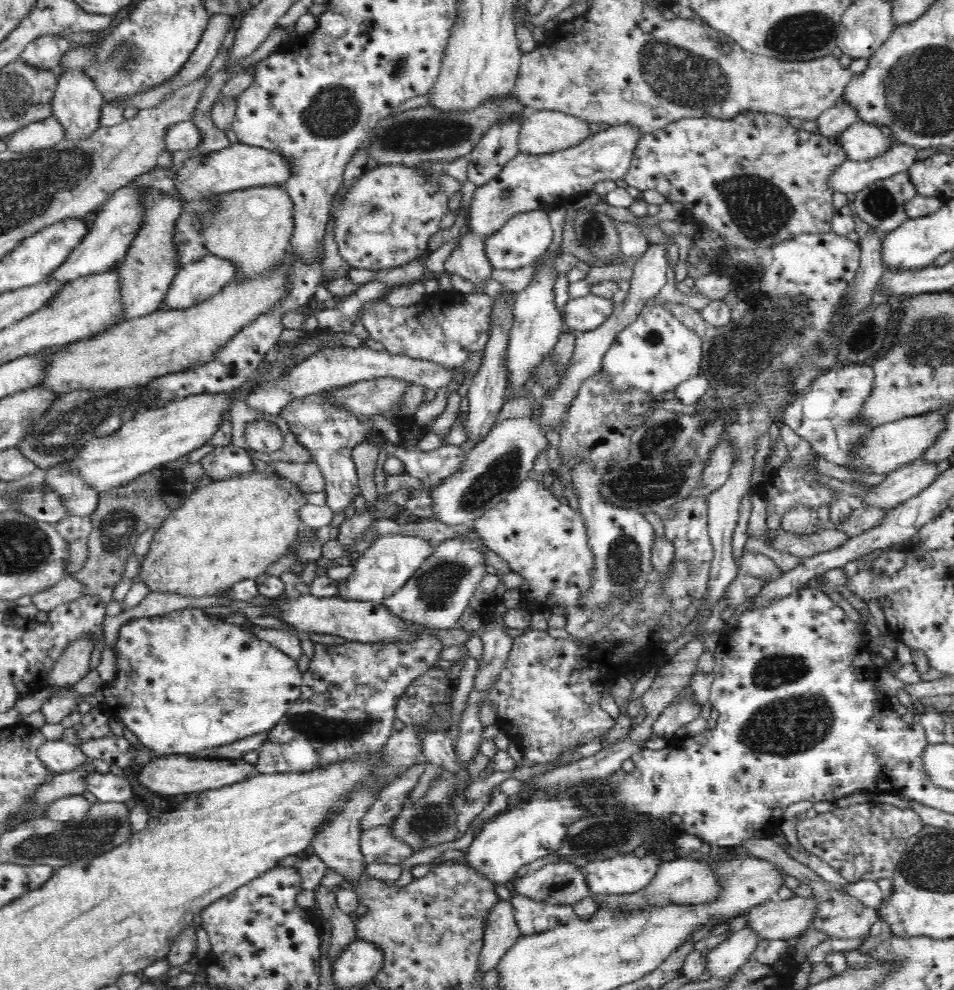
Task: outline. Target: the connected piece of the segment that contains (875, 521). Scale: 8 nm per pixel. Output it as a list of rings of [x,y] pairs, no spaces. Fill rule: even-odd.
[[[862,504],[850,513],[847,521],[837,526],[848,536],[855,537],[863,535],[871,528],[879,527],[879,524],[887,517],[892,508],[880,508],[873,504]]]

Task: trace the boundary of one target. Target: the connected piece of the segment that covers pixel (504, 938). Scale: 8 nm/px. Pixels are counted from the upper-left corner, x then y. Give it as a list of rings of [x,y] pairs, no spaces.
[[[511,899],[498,900],[484,918],[483,946],[479,954],[480,970],[488,972],[497,968],[499,960],[520,937]]]

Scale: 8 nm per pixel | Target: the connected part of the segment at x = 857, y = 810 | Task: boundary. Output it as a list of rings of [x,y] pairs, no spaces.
[[[873,800],[845,808],[836,806],[825,813],[811,813],[794,824],[797,826],[798,841],[807,852],[821,858],[850,883],[892,879],[910,838],[925,825],[910,808],[879,804]]]

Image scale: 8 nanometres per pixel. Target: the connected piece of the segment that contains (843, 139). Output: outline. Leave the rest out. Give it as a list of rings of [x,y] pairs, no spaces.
[[[861,120],[841,132],[836,140],[854,162],[872,162],[896,143],[892,134],[884,134],[879,127]]]

